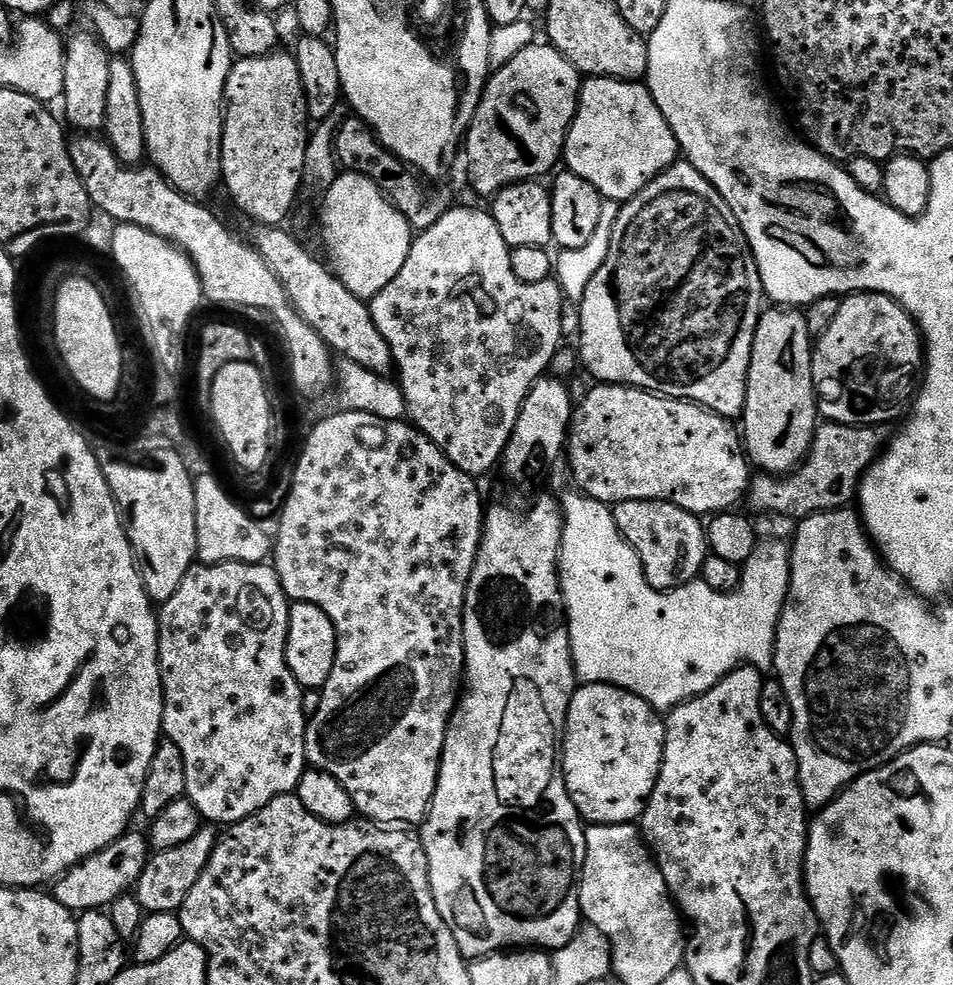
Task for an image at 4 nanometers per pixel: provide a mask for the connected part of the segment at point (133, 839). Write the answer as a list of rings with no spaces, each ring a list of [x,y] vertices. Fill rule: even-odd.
[[[129,830],[114,842],[110,842],[110,846],[88,856],[81,864],[76,864],[59,877],[54,884],[56,901],[73,914],[107,909],[123,901],[135,889],[142,870],[148,864],[149,855],[149,837],[145,833],[143,836],[140,832]]]

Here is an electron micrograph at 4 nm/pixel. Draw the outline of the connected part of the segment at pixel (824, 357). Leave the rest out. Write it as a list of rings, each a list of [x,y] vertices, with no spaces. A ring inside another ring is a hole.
[[[879,292],[849,294],[840,302],[834,322],[815,341],[812,377],[816,387],[816,406],[825,421],[853,426],[885,426],[909,411],[915,401],[922,369],[925,367],[924,338],[907,310]]]

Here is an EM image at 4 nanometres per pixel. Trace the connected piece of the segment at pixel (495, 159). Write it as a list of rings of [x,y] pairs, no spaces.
[[[535,42],[526,46],[506,66],[489,75],[480,101],[476,104],[476,113],[472,115],[472,123],[467,125],[468,176],[472,179],[473,190],[480,196],[492,198],[512,184],[539,181],[544,178],[540,176],[548,171],[551,173],[557,167],[555,164],[561,163],[564,143],[576,117],[576,108],[580,105],[582,73],[551,43],[543,43]]]

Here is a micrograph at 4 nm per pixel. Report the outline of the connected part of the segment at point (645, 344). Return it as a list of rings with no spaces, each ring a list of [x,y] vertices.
[[[677,162],[666,172],[661,172],[646,185],[637,196],[625,200],[620,205],[618,222],[614,222],[614,234],[610,238],[610,254],[602,262],[602,270],[590,278],[586,294],[579,301],[580,308],[580,348],[578,356],[588,367],[597,381],[605,384],[627,384],[630,388],[643,388],[645,392],[655,392],[674,400],[690,400],[701,404],[712,412],[725,418],[740,418],[744,414],[744,403],[748,393],[748,371],[754,346],[754,334],[760,321],[760,314],[765,307],[766,297],[762,278],[758,274],[756,259],[744,227],[738,222],[734,210],[722,198],[722,194],[692,164]]]

